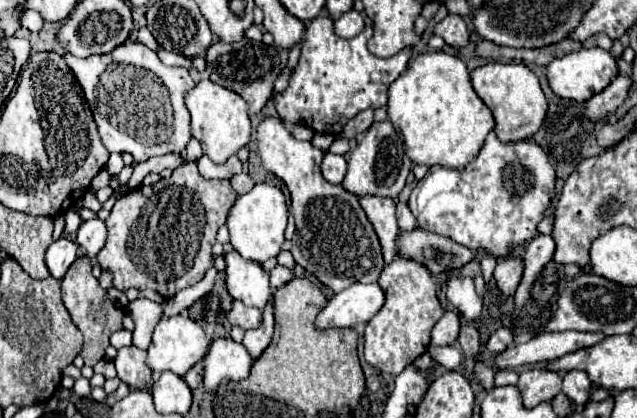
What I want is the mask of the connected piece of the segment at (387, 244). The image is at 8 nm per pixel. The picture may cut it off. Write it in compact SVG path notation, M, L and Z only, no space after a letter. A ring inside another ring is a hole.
M362 197L360 205L376 229L376 235L382 245L384 263L392 263L396 257L396 239L400 233L394 201L388 197Z

